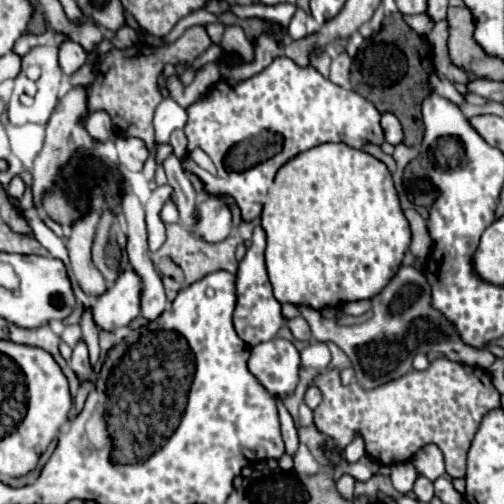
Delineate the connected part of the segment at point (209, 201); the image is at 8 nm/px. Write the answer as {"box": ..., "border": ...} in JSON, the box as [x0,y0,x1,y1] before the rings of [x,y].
{"box":[193,196,233,242],"border":[[[207,196],[205,200],[201,200],[197,210],[199,210],[199,222],[193,228],[195,234],[199,232],[203,240],[215,240],[215,242],[221,242],[229,236],[233,226],[231,212],[217,196]]]}

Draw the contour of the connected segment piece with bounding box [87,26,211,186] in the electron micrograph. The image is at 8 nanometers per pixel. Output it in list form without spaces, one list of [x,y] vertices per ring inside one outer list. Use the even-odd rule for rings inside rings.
[[[193,26],[183,32],[181,38],[177,38],[173,44],[167,46],[147,46],[147,44],[135,44],[127,50],[111,48],[103,60],[95,64],[97,76],[87,86],[87,114],[93,114],[97,110],[105,110],[113,120],[113,132],[119,136],[135,136],[141,138],[149,152],[155,154],[157,160],[157,172],[155,182],[161,186],[167,182],[163,162],[167,156],[171,156],[169,144],[155,142],[155,130],[153,130],[153,110],[161,102],[161,90],[159,90],[159,76],[163,72],[165,64],[185,64],[191,66],[197,56],[201,56],[211,46],[211,40],[203,26]]]

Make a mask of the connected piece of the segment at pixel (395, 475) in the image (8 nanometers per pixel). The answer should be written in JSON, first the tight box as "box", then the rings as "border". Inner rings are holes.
{"box":[391,462,417,494],"border":[[[401,462],[391,466],[391,482],[401,494],[411,494],[417,480],[417,470],[411,462]]]}

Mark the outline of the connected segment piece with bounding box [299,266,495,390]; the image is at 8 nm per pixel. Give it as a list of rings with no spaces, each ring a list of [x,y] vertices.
[[[401,266],[397,276],[383,288],[381,294],[377,294],[373,300],[373,318],[359,326],[339,326],[335,320],[325,320],[319,310],[313,310],[309,306],[299,306],[301,316],[309,322],[313,338],[323,338],[329,342],[335,342],[351,360],[351,366],[355,370],[353,380],[363,390],[373,390],[377,386],[383,386],[391,380],[397,380],[413,370],[413,358],[415,354],[423,352],[441,352],[453,362],[461,362],[475,368],[491,368],[495,362],[495,356],[489,350],[479,350],[469,344],[465,344],[455,330],[455,326],[431,306],[431,284],[427,282],[425,274],[411,268]]]

